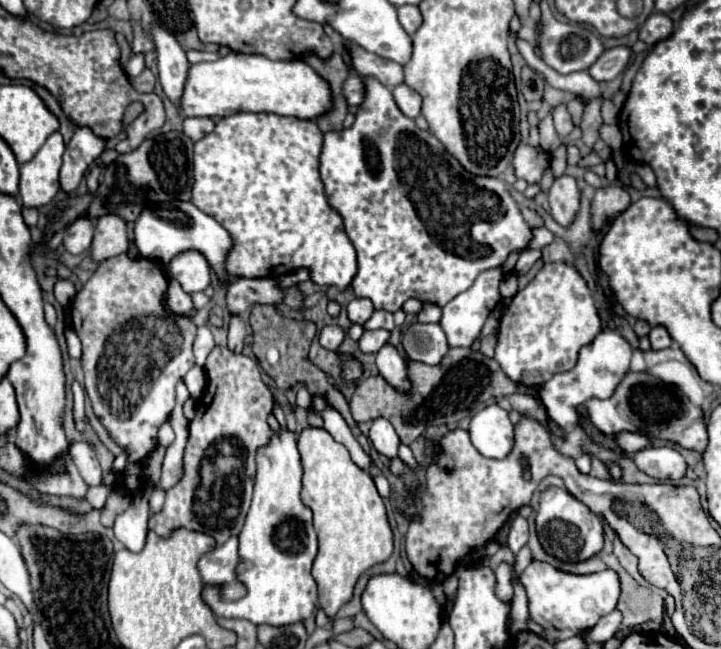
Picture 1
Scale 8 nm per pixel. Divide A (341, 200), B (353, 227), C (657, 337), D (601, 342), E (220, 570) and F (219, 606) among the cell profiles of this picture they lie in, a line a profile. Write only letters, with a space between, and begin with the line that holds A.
A B
C
D
E
F

